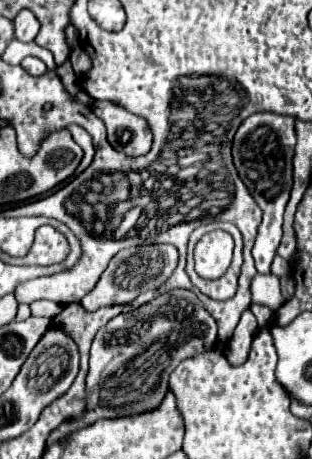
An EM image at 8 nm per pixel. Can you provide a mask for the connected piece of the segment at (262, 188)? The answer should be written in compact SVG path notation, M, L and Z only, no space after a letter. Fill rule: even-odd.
M259 112L249 116L237 130L233 142L233 162L251 196L263 210L263 222L259 226L259 234L253 246L255 268L259 274L269 274L271 262L277 254L281 236L283 236L283 210L289 202L291 186L293 186L293 154L295 154L295 118L279 116L273 112Z

